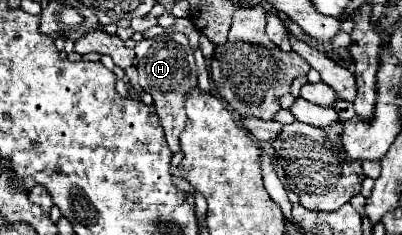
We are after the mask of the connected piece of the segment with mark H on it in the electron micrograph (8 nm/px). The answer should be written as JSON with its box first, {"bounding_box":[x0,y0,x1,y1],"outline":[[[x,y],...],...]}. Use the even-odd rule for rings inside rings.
{"bounding_box":[135,31,197,153],"outline":[[[171,31],[161,33],[153,39],[143,39],[135,45],[135,53],[139,59],[137,71],[139,71],[139,85],[153,95],[153,105],[157,107],[157,115],[161,119],[161,125],[165,129],[165,139],[173,153],[179,151],[179,135],[185,129],[185,109],[183,109],[183,97],[185,93],[197,85],[197,71],[195,71],[195,59],[193,49],[189,47],[189,39],[183,33]]]}

